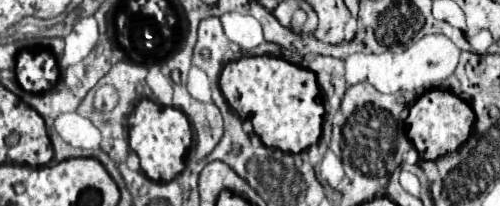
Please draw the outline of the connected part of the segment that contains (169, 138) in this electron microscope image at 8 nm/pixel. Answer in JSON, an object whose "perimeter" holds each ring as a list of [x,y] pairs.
{"perimeter":[[[142,99],[128,117],[130,149],[140,157],[142,173],[152,181],[172,181],[184,169],[184,157],[192,141],[192,129],[180,109]]]}

